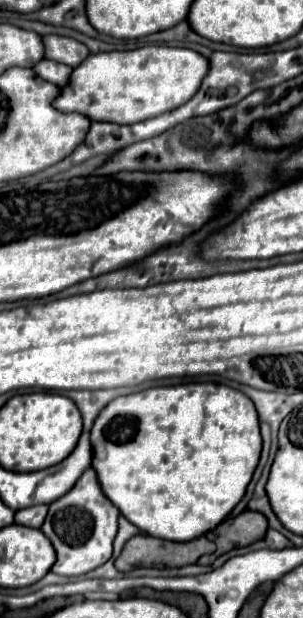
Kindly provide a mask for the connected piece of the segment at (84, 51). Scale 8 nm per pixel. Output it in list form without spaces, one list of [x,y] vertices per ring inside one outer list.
[[[45,35],[43,43],[45,43],[45,59],[53,59],[71,67],[77,67],[79,63],[83,63],[83,59],[89,57],[89,49],[71,37]]]

